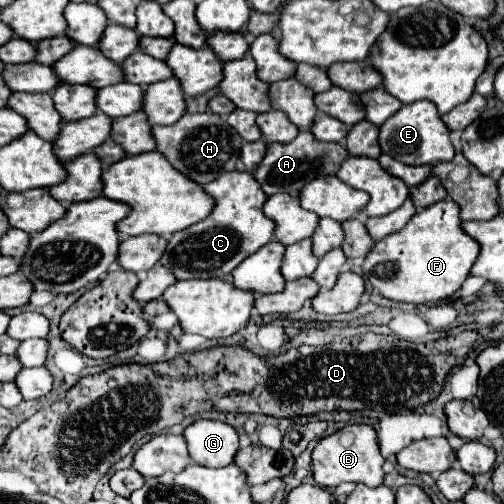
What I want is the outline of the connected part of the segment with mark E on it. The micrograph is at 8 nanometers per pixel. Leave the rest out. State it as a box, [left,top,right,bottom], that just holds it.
[379,100,455,166]

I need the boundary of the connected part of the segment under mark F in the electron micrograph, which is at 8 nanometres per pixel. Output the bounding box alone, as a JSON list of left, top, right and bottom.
[363,198,479,304]

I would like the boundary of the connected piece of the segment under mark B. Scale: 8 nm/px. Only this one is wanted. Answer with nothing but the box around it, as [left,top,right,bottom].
[313,424,385,488]

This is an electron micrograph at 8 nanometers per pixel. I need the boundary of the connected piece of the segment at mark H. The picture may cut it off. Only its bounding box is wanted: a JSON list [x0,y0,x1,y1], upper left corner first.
[151,112,243,184]

